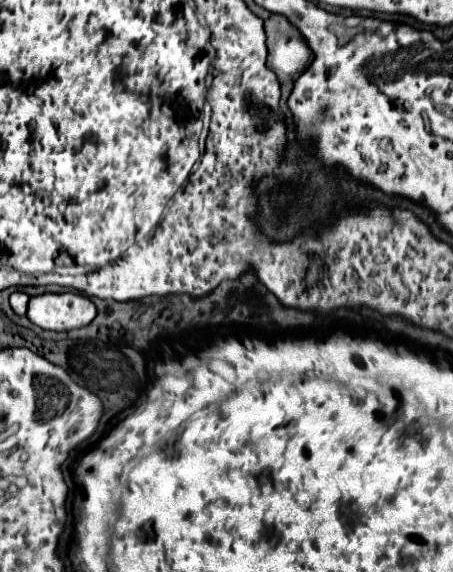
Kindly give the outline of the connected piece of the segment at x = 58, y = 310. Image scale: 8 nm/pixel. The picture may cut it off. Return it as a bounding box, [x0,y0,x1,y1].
[26,293,96,331]

